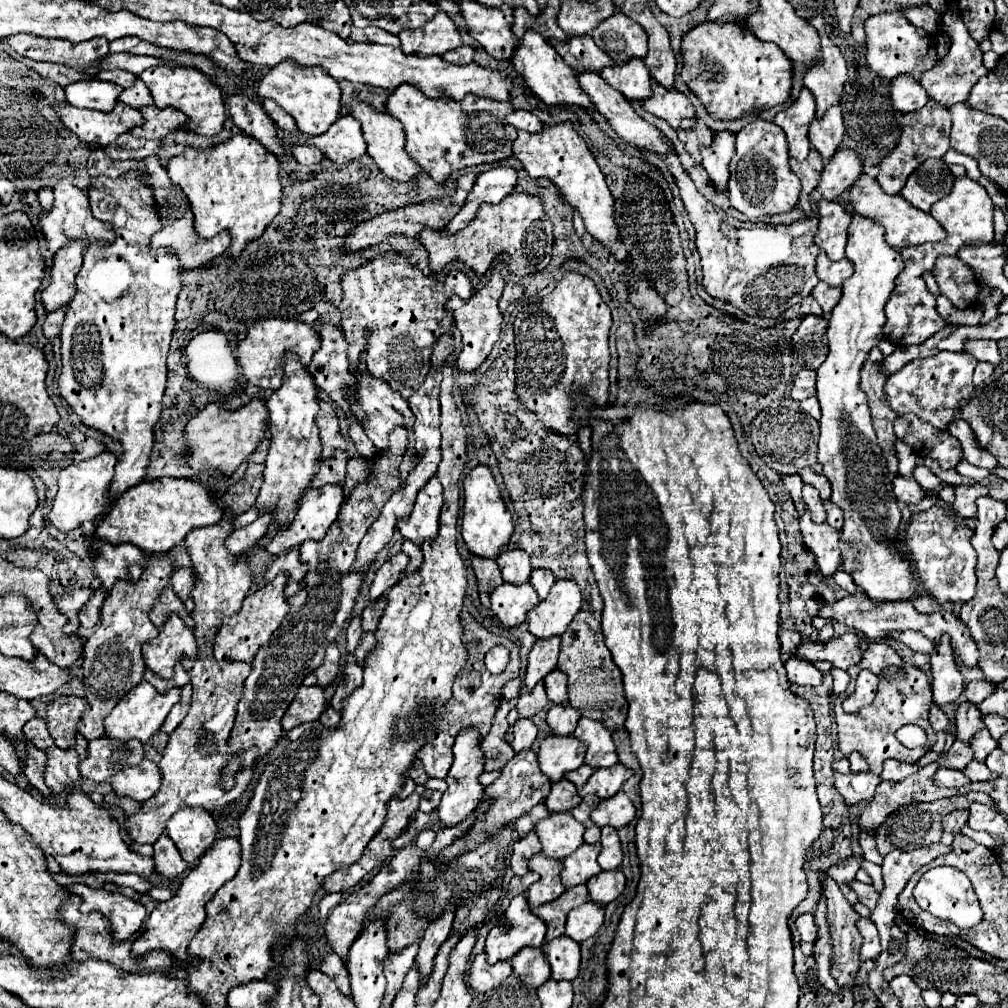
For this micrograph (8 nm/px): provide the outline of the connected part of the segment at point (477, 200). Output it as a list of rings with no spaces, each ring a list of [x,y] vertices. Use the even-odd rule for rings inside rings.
[[[494,167],[486,173],[480,173],[474,181],[472,191],[468,193],[460,213],[444,227],[446,233],[462,231],[478,213],[482,203],[500,203],[506,195],[514,191],[516,185],[516,171],[510,167]]]

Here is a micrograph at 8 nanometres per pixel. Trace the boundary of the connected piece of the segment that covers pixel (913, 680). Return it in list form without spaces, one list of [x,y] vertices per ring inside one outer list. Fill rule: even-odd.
[[[870,643],[862,655],[862,661],[858,665],[852,665],[848,669],[848,673],[850,673],[850,685],[842,695],[838,695],[840,699],[836,701],[836,707],[834,707],[836,723],[838,723],[838,747],[844,753],[844,757],[848,757],[852,751],[858,751],[866,759],[866,763],[870,765],[870,771],[874,775],[882,773],[882,763],[886,759],[896,759],[902,763],[916,763],[926,753],[926,749],[936,743],[936,731],[928,723],[928,709],[932,705],[932,689],[930,689],[928,675],[922,673],[920,669],[912,667],[910,663],[902,661],[896,655],[896,651],[886,643]],[[862,669],[870,669],[872,673],[876,673],[880,677],[880,687],[878,687],[876,699],[856,713],[844,713],[840,703],[854,691],[854,681]],[[906,723],[914,723],[926,731],[928,747],[908,749],[896,739],[894,733]]]

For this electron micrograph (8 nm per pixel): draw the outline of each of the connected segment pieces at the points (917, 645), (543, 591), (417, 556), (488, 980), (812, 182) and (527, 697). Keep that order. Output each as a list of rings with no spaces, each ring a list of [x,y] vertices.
[[[912,631],[892,633],[890,639],[896,639],[896,641],[908,645],[912,651],[918,651],[918,653],[932,653],[932,649],[934,649],[934,643],[928,641],[922,633],[912,633]]]
[[[534,569],[534,571],[532,571],[530,585],[536,589],[536,593],[538,593],[540,599],[546,599],[552,583],[554,583],[554,577],[552,577],[552,573],[548,573],[546,569]]]
[[[404,539],[404,543],[402,543],[402,551],[410,557],[410,563],[408,563],[404,575],[406,575],[406,573],[414,573],[414,571],[422,565],[422,549],[420,549],[420,545],[416,545],[414,541]]]
[[[480,953],[472,961],[472,967],[468,971],[468,981],[472,989],[476,989],[478,993],[486,993],[498,987],[510,973],[512,973],[512,967],[508,961],[498,961],[496,965],[488,965],[486,953]]]
[[[812,149],[806,161],[796,161],[790,159],[790,169],[798,175],[802,181],[802,193],[800,193],[800,207],[806,217],[812,217],[812,207],[810,207],[810,193],[816,189],[822,173],[822,157]]]
[[[540,681],[532,693],[524,693],[518,697],[518,703],[516,703],[516,709],[518,709],[518,715],[524,717],[524,719],[530,719],[534,717],[536,713],[540,713],[544,707],[548,705],[548,697],[546,697],[546,691],[544,691],[544,683]]]

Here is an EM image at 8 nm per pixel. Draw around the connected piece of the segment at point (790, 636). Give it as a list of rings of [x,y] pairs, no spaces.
[[[782,631],[780,633],[780,637],[782,637],[782,651],[786,653],[786,655],[796,655],[796,647],[800,645],[800,633],[798,631]]]

